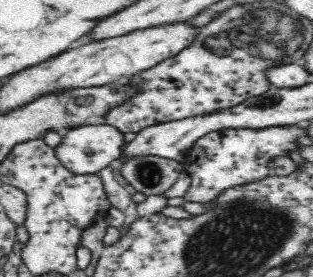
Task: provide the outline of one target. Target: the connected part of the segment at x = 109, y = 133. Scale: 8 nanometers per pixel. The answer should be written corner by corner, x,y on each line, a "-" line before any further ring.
86,125
70,129
56,149
58,159
76,175
94,175
122,155
124,135
114,125

